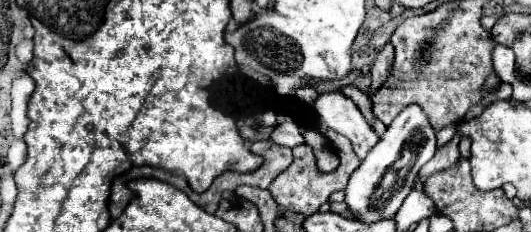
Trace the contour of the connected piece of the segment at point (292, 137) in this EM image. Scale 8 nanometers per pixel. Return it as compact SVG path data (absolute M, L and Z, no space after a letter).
M285 122L277 127L272 133L270 139L282 146L293 148L304 143L302 132L299 125L294 122Z

